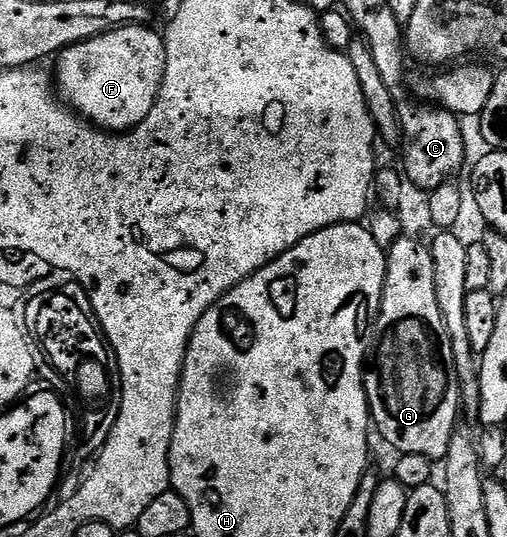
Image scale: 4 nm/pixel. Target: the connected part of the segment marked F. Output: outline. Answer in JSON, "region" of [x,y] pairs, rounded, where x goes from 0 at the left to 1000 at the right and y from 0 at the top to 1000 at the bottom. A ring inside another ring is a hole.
{"region":[[[256,45],[126,89],[112,106],[116,117],[112,164],[116,156],[114,169],[120,179],[124,169],[122,184],[166,223],[197,242],[233,250],[268,238],[298,210],[310,190],[329,121],[329,84],[323,69],[316,61],[312,67],[302,54],[304,50],[280,45]]]}

